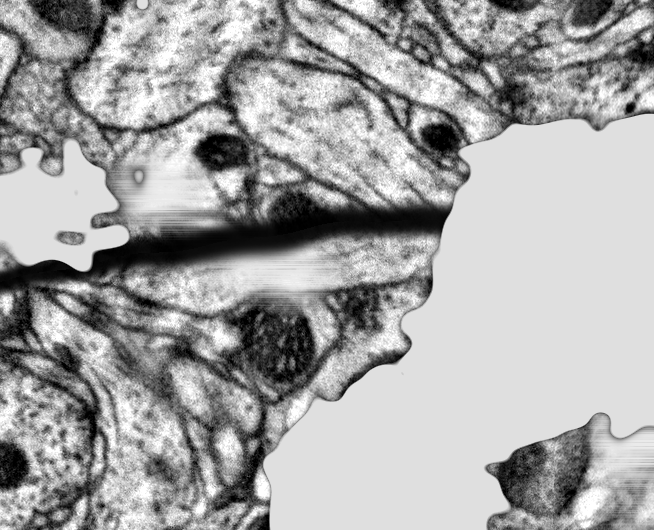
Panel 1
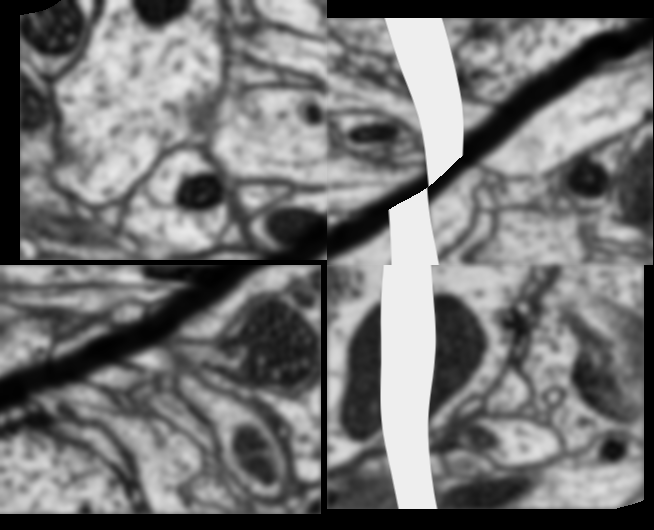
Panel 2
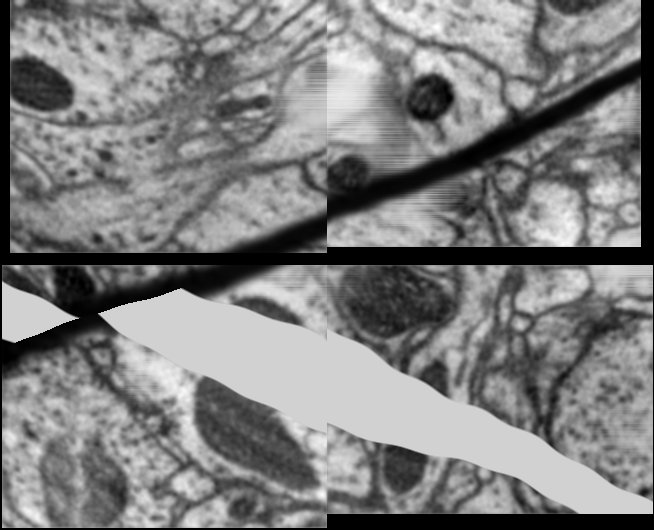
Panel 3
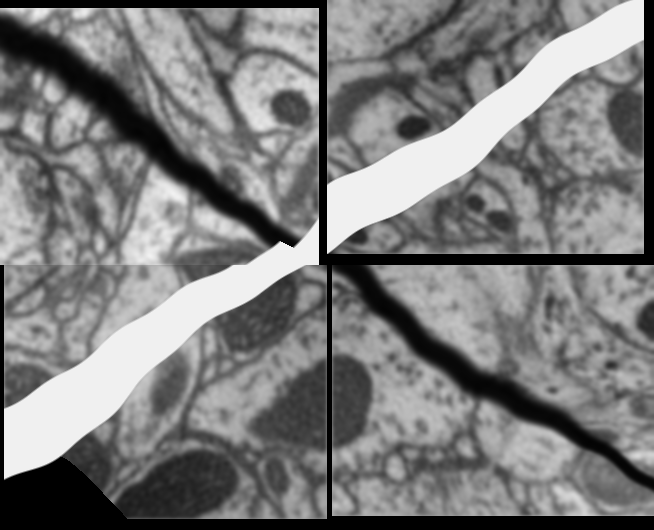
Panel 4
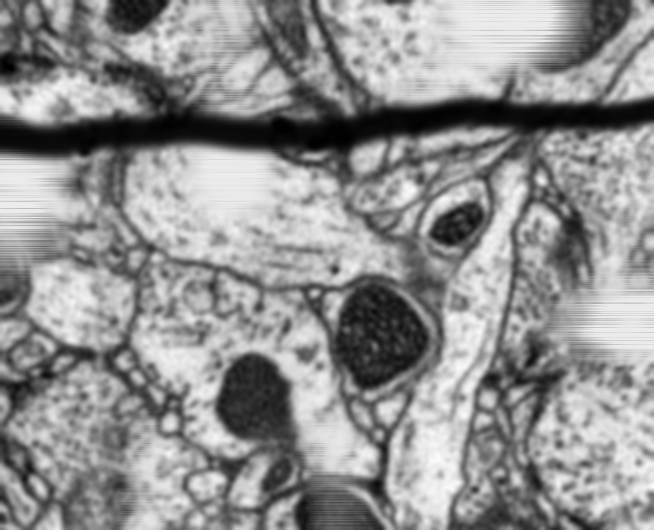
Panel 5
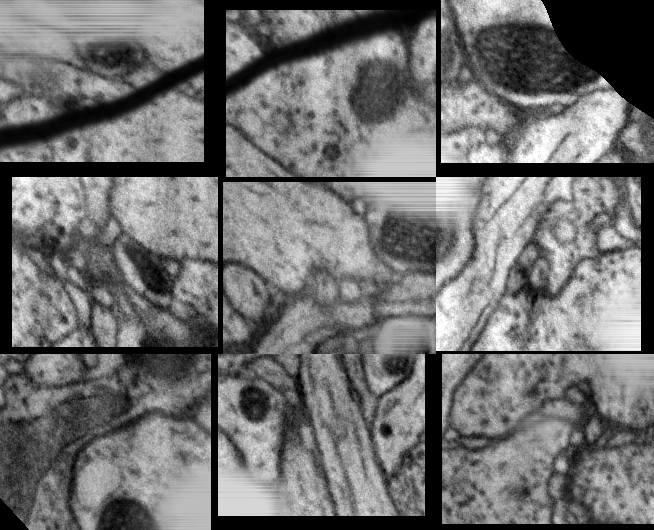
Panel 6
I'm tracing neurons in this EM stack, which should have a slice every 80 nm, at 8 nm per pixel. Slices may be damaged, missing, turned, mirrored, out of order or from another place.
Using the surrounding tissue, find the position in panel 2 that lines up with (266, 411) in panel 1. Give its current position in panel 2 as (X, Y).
(285, 408)

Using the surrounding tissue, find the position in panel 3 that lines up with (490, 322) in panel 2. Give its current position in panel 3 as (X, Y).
(186, 412)

